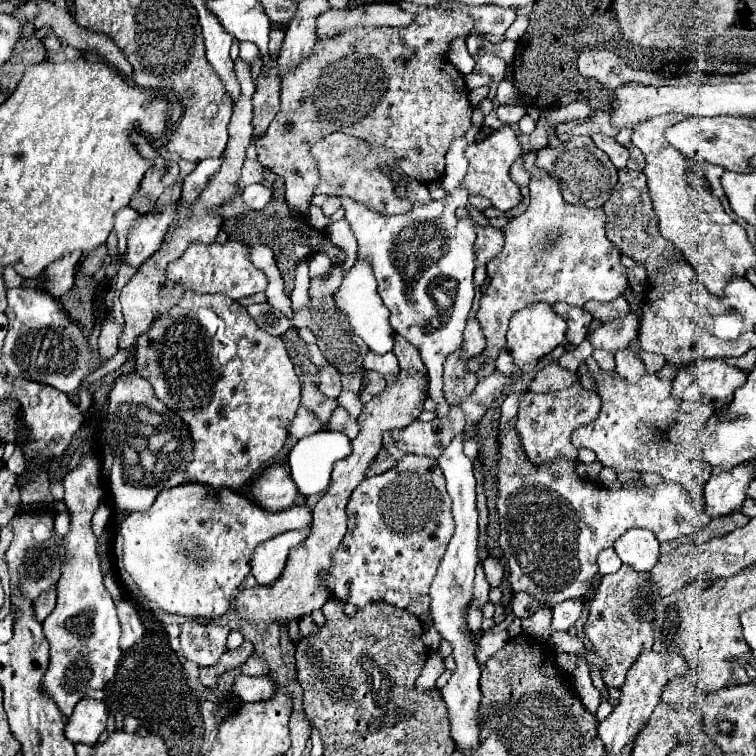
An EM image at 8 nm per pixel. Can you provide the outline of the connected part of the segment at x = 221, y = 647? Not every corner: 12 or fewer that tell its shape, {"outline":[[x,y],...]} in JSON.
{"outline":[[186,621],[184,657],[200,667],[216,665],[230,627]]}

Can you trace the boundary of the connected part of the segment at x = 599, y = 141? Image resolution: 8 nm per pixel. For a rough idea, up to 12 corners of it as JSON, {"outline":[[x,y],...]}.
{"outline":[[594,133],[596,147],[612,159],[616,169],[630,157],[616,139]]}

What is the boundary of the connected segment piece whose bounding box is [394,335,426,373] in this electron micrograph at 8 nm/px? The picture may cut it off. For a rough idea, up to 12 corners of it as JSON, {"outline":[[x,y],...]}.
{"outline":[[400,335],[394,355],[400,371],[426,371],[418,349]]}

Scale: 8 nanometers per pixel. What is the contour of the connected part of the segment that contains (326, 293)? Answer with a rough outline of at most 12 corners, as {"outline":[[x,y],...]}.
{"outline":[[344,271],[312,281],[310,305],[294,315],[342,375],[360,371],[368,347],[332,305]]}

